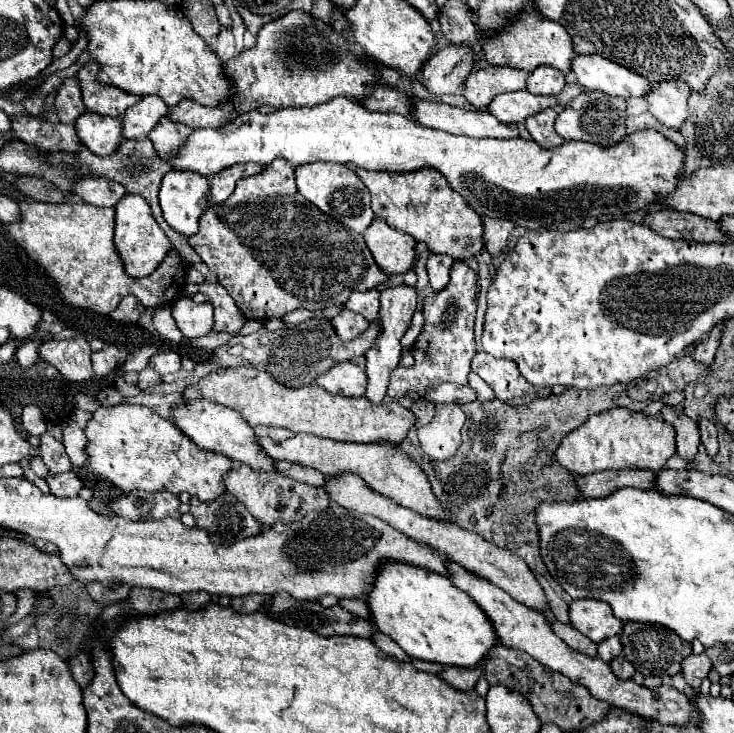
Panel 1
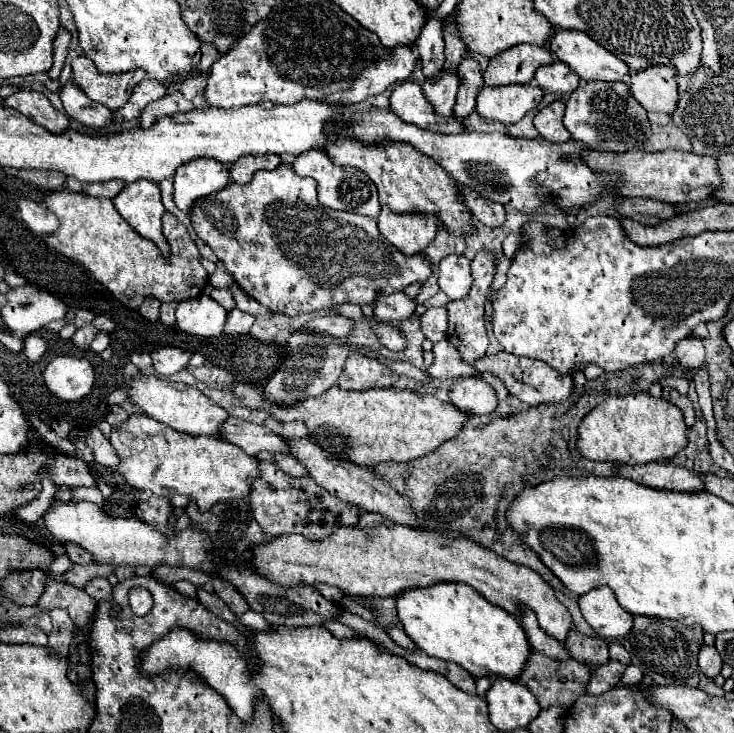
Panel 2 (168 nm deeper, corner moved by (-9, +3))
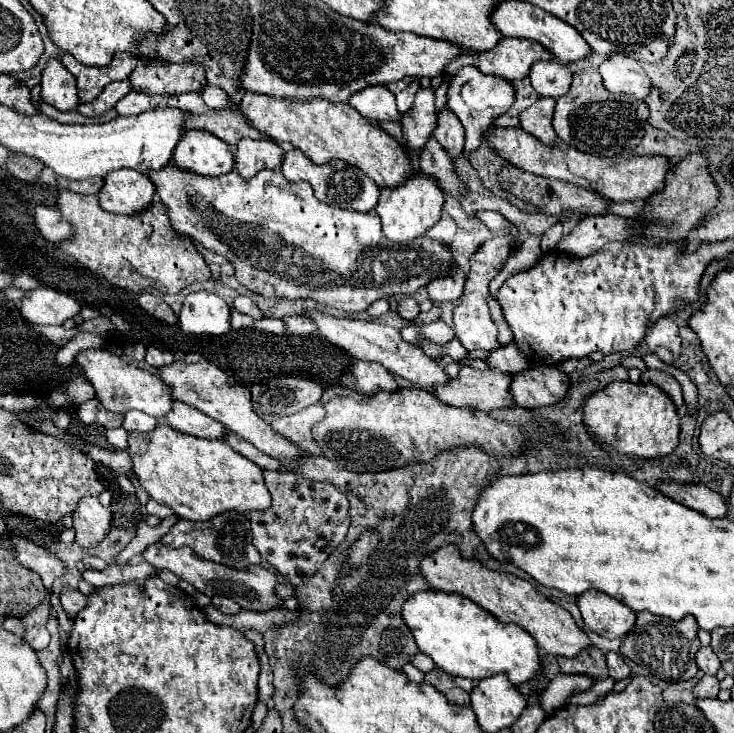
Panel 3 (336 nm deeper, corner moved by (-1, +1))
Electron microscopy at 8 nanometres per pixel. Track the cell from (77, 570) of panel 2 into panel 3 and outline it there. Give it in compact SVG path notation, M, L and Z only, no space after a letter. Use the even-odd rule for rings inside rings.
M175 515L167 517L167 519L163 519L155 527L151 527L151 525L147 525L145 522L140 524L132 541L117 555L115 565L127 565L134 557L142 555L143 551L150 544L155 543L169 533L173 523L175 523L175 519L177 519Z

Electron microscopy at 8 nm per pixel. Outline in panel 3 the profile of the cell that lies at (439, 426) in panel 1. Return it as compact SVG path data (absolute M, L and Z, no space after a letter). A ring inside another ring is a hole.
M461 367L455 379L449 379L447 383L435 387L435 395L447 405L489 413L493 409L515 405L509 395L509 381L509 373Z

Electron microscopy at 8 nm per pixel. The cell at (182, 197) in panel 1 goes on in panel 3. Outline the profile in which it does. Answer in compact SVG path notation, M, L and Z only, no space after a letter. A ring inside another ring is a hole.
M191 129L175 147L173 165L195 175L219 177L233 169L233 153L215 135Z

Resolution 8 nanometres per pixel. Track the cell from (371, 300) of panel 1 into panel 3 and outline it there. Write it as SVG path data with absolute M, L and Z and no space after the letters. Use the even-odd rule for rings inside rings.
M401 297L399 299L399 309L397 309L399 317L405 319L405 321L411 321L415 319L415 315L419 313L419 305L411 299L411 297Z

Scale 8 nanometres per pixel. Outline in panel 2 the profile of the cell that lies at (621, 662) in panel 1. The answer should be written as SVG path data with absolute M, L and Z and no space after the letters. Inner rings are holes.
M609 661L591 671L591 681L587 683L587 693L601 695L605 689L619 685L619 679L625 671L625 665L619 661Z

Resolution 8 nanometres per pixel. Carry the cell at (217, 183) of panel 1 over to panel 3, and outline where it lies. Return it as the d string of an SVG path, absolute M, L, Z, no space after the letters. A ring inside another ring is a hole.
M241 139L233 149L235 171L243 179L251 179L261 169L277 169L283 161L283 151L275 141Z

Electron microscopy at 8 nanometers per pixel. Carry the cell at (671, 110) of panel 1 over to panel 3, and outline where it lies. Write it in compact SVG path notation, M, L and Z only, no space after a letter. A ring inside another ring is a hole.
M613 55L611 59L605 59L599 73L603 77L603 87L607 87L611 93L635 95L641 101L645 101L651 93L651 79L629 55Z

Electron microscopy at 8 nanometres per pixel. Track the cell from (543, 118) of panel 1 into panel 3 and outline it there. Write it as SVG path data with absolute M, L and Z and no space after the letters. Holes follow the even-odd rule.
M541 97L537 99L535 105L527 107L527 111L521 111L519 113L519 121L521 121L521 127L535 135L541 143L545 145L553 145L557 143L557 137L555 137L555 129L551 125L551 119L553 119L553 99L549 97Z

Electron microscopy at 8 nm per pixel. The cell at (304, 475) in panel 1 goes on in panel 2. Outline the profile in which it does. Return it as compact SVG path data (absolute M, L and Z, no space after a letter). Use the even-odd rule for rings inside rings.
M259 451L255 455L259 461L271 461L275 463L279 469L283 469L283 473L291 475L291 477L303 477L307 475L307 469L295 461L291 455L285 455L285 453L269 453L269 451Z

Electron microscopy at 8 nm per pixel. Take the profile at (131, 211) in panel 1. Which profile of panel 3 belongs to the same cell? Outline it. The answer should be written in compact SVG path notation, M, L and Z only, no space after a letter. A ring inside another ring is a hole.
M135 169L113 171L107 175L99 203L105 211L117 215L139 215L153 203L155 185Z

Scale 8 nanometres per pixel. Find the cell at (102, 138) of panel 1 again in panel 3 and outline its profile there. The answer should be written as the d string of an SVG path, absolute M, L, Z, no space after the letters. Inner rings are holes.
M49 61L41 79L41 99L59 111L73 111L79 107L75 77L61 65Z

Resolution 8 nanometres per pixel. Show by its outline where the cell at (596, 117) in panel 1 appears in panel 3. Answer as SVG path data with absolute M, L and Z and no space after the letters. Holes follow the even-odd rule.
M585 69L573 75L569 93L557 99L553 127L563 143L583 153L615 157L623 151L633 151L641 143L645 135L647 117L649 117L647 103L639 99L631 99L631 95L619 95L619 97L611 95L603 87L603 79L599 71Z

